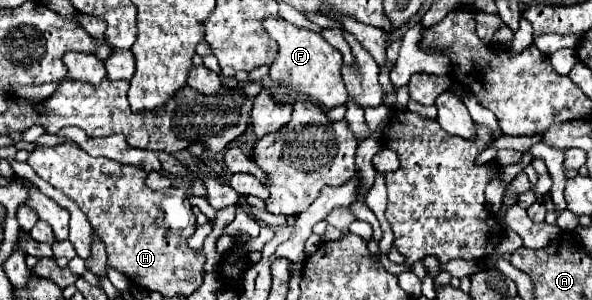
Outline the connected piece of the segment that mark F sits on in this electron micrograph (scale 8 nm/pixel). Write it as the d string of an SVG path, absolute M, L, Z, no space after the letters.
M267 17L263 21L263 27L279 45L277 57L271 63L271 71L269 71L271 77L269 89L273 97L279 97L279 101L311 99L317 101L323 109L331 109L347 103L347 89L341 81L343 57L335 47L331 47L319 33L303 27L295 27L281 17Z

